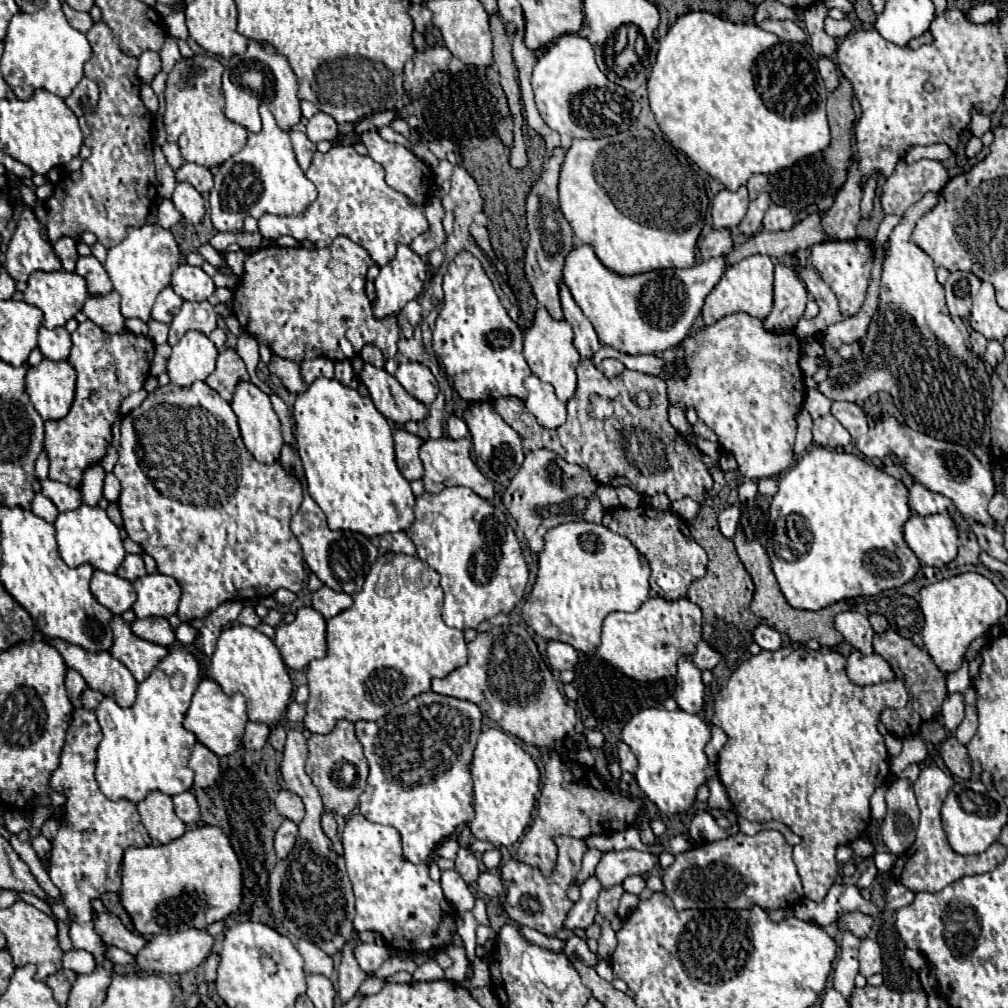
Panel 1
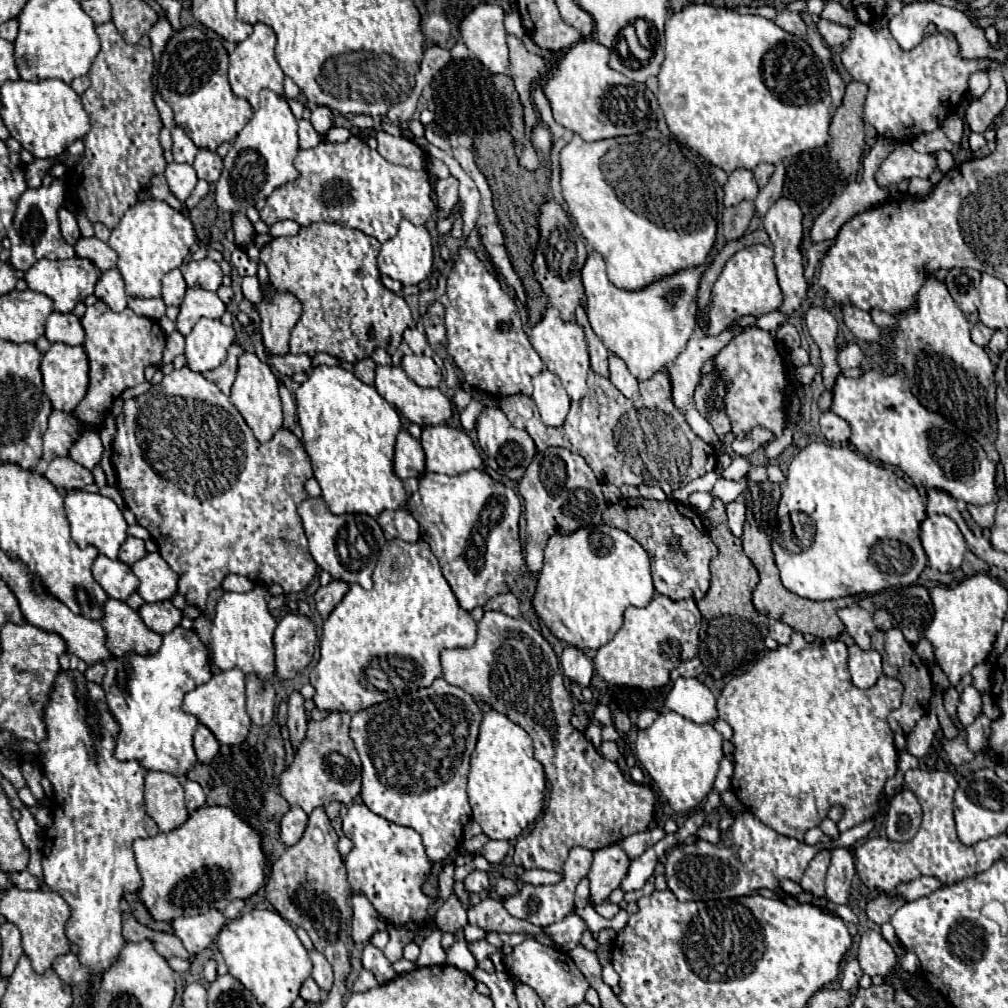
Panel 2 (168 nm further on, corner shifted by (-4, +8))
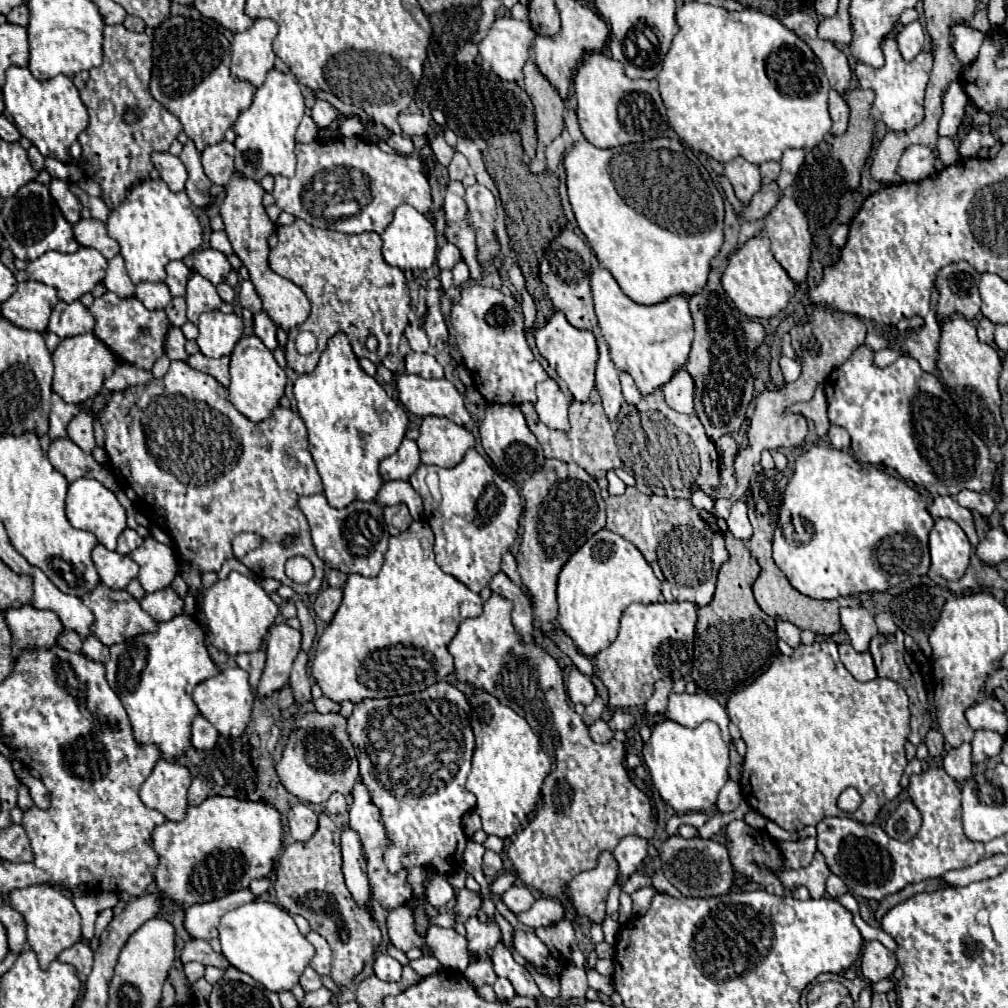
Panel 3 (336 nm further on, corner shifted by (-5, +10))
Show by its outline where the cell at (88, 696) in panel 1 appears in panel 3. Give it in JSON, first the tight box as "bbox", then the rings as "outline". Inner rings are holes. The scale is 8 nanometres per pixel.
{"bbox":[82,636,110,664],"outline":[[[88,636],[88,638],[84,640],[82,652],[84,652],[86,658],[90,658],[90,660],[94,660],[94,662],[100,662],[100,664],[106,664],[106,662],[108,662],[108,656],[110,656],[108,646],[104,646],[104,644],[102,644],[98,638],[94,638],[94,636]]]}

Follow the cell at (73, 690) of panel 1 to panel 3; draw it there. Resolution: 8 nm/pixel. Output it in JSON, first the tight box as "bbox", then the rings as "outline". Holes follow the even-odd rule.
{"bbox":[58,632,82,654],"outline":[[[62,632],[58,638],[58,646],[68,652],[74,652],[74,654],[82,652],[82,640],[80,640],[80,636],[76,636],[76,632]]]}

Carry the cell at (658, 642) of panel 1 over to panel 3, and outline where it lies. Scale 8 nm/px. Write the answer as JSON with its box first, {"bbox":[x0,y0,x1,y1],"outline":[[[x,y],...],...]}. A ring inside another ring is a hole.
{"bbox":[596,602,696,722],"outline":[[[654,602],[630,604],[620,620],[618,638],[596,654],[596,670],[608,688],[609,703],[601,718],[609,722],[616,708],[644,706],[654,694],[658,680],[686,676],[692,668],[696,610],[692,602]]]}

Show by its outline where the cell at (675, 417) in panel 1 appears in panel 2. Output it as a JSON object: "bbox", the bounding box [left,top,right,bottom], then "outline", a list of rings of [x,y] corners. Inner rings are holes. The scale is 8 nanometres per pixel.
{"bbox":[705,244,783,336],"outline":[[[755,244],[751,248],[743,248],[725,264],[721,276],[713,284],[709,326],[707,326],[705,334],[715,336],[741,316],[759,316],[759,314],[777,310],[781,306],[781,302],[783,302],[783,292],[779,290],[771,246]]]}

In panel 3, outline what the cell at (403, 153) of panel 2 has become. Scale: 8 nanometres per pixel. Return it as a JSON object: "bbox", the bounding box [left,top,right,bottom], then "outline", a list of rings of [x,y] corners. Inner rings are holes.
{"bbox":[386,134,414,156],"outline":[[[392,134],[388,140],[386,140],[398,154],[402,156],[410,156],[414,152],[414,146],[412,146],[412,140],[410,138],[404,138],[404,136],[396,136]]]}

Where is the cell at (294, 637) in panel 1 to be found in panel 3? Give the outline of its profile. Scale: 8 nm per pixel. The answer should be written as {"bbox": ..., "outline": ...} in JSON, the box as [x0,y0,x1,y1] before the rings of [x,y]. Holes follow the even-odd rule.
{"bbox":[258,624,302,696],"outline":[[[274,624],[270,628],[270,640],[266,646],[266,668],[258,684],[258,696],[270,696],[272,692],[280,690],[288,678],[292,664],[302,648],[302,634],[288,624]]]}

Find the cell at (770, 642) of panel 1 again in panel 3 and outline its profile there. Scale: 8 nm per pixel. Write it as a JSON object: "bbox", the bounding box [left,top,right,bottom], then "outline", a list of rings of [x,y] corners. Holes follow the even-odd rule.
{"bbox":[776,622,800,648],"outline":[[[776,622],[776,634],[792,648],[796,648],[800,644],[800,628],[796,628],[790,622]]]}

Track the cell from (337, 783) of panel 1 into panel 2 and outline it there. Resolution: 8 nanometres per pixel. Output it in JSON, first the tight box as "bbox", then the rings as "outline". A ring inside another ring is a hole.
{"bbox":[279,712,361,815],"outline":[[[331,712],[325,720],[309,720],[307,734],[297,746],[289,768],[279,776],[280,794],[291,806],[301,807],[307,815],[329,802],[353,802],[361,790],[361,760],[349,738],[351,716],[347,712]]]}

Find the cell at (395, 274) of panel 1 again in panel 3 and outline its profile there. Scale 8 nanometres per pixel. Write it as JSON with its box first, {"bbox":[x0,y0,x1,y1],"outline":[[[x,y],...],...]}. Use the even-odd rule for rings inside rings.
{"bbox":[382,204,436,272],"outline":[[[402,204],[396,214],[392,224],[384,230],[382,234],[384,246],[382,246],[382,256],[386,260],[386,264],[396,266],[404,272],[420,272],[420,270],[428,270],[434,260],[436,260],[436,232],[432,222],[420,214],[416,208],[412,208],[410,204]]]}

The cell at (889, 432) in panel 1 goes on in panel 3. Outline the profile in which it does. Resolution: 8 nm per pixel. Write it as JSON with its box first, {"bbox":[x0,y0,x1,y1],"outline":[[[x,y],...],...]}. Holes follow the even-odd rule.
{"bbox":[826,346,997,496],"outline":[[[858,346],[854,354],[826,380],[828,396],[828,418],[832,424],[844,426],[852,438],[852,450],[861,463],[884,464],[894,468],[904,480],[928,490],[930,494],[956,496],[960,490],[988,492],[992,488],[992,478],[997,465],[990,460],[986,444],[972,432],[962,414],[958,412],[952,398],[940,388],[936,376],[924,372],[920,364],[912,358],[898,358],[888,368],[876,368],[872,364],[872,350]]]}

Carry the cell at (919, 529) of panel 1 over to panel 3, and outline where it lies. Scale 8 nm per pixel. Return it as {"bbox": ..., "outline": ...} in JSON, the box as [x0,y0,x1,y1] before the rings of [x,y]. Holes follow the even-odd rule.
{"bbox":[930,518,970,580],"outline":[[[948,518],[934,522],[930,532],[930,556],[932,570],[946,580],[958,580],[964,576],[966,566],[970,564],[970,542],[964,536],[964,530]]]}

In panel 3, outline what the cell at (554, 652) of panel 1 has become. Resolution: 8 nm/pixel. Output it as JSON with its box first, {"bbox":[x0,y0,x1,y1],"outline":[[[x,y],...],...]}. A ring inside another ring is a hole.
{"bbox":[566,668,596,704],"outline":[[[574,668],[568,676],[568,682],[566,682],[566,690],[568,690],[568,696],[570,700],[576,704],[590,704],[592,698],[596,696],[596,690],[594,690],[594,684],[588,676],[584,676],[578,668]]]}

